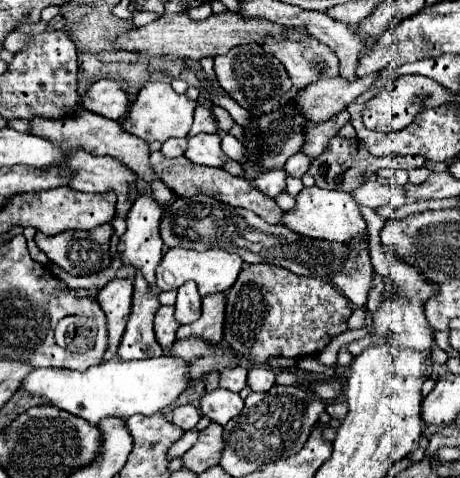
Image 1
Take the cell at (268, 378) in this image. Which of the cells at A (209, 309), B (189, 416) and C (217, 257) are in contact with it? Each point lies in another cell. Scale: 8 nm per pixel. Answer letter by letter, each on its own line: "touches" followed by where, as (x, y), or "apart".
A: apart
B: apart
C: apart

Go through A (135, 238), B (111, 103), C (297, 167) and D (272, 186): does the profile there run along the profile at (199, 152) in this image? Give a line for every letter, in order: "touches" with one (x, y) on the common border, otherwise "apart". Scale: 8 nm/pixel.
A: apart
B: apart
C: apart
D: apart

